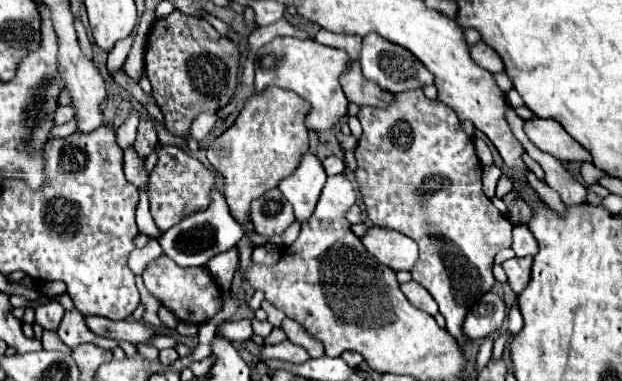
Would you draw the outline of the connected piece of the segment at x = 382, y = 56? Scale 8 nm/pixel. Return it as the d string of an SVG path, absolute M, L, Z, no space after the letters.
M368 33L364 37L364 47L360 51L360 65L362 65L366 79L378 83L382 89L386 89L390 93L402 93L408 89L422 89L422 87L434 83L434 75L408 49L386 41L378 33Z

